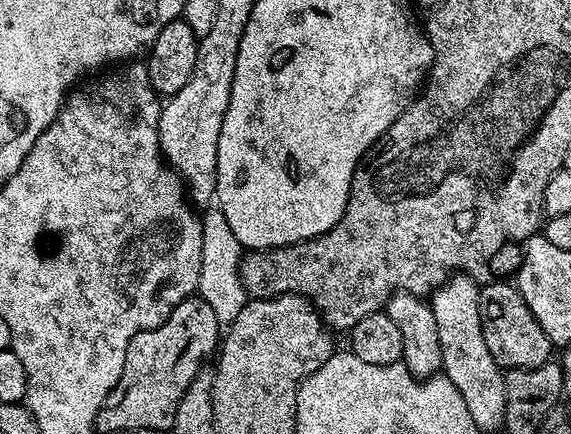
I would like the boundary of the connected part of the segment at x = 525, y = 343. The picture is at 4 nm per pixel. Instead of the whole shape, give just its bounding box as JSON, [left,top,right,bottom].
[480,282,554,368]

